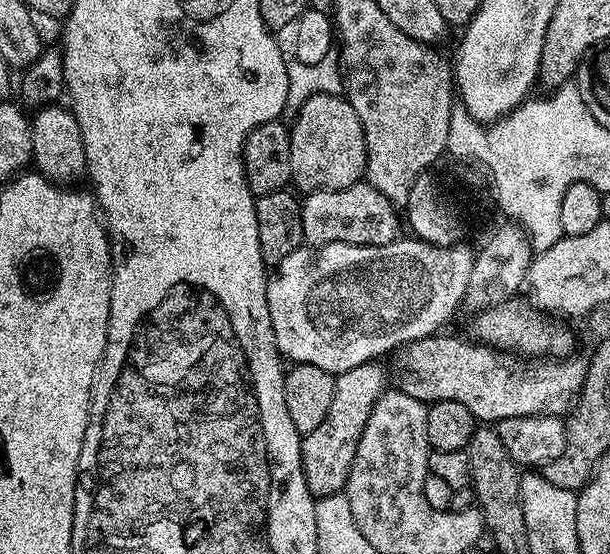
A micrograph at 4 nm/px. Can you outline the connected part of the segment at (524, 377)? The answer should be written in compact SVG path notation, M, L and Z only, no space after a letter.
M439 332L431 335L429 338L418 339L415 342L408 343L399 347L392 354L394 359L394 370L392 366L392 382L397 389L407 393L408 396L415 397L416 400L425 404L432 402L443 402L444 400L456 400L456 404L464 404L464 408L468 408L468 412L472 412L475 420L482 424L497 424L500 420L508 420L508 416L532 416L533 414L550 414L553 416L562 416L573 407L578 400L578 395L582 393L582 385L586 379L586 363L587 359L574 358L575 356L538 356L533 360L526 361L518 356L511 356L506 352L499 352L493 346L479 344L477 341L469 340L465 342L462 338L449 338L446 332Z

